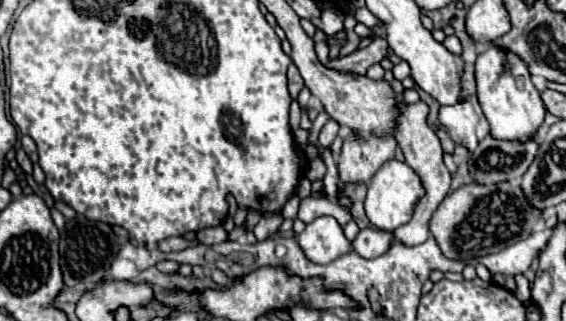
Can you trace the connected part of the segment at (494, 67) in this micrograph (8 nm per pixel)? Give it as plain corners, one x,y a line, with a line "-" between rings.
490,46
476,60
478,102
490,122
490,134
500,140
528,140
540,128
546,114
542,98
530,80
530,72
526,68
522,72
520,66
522,60
516,54
510,54
498,46

